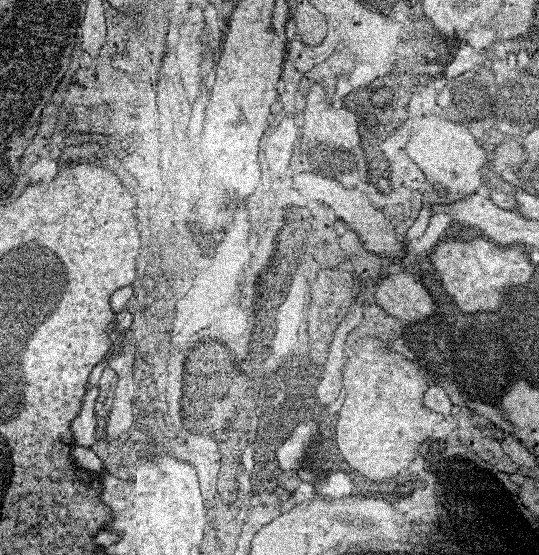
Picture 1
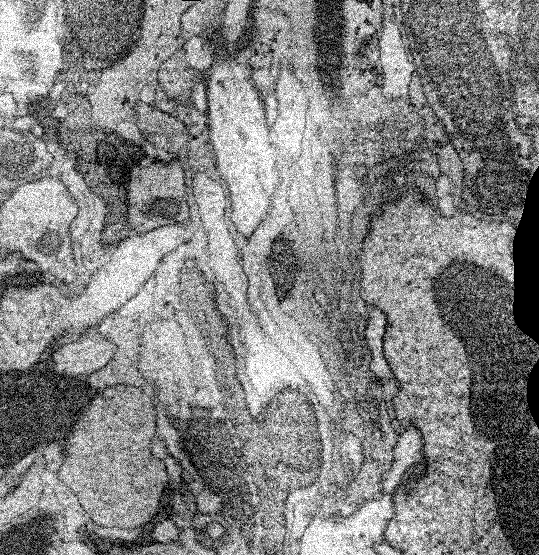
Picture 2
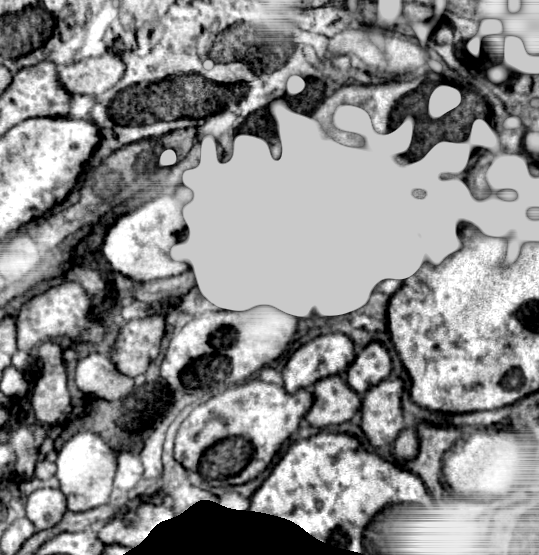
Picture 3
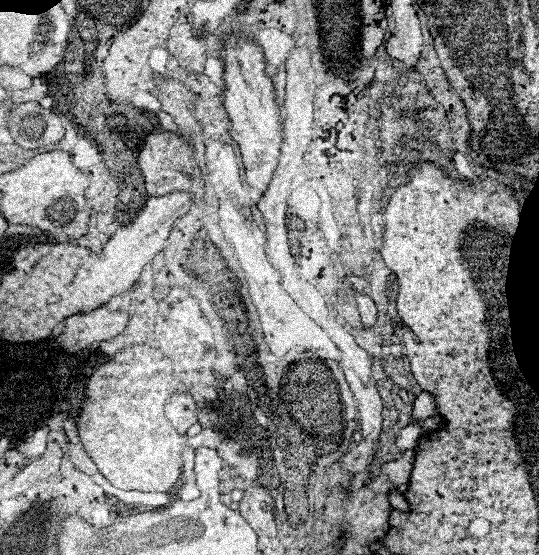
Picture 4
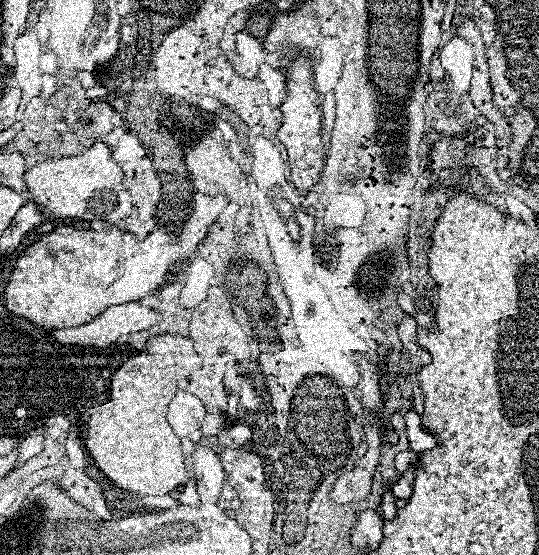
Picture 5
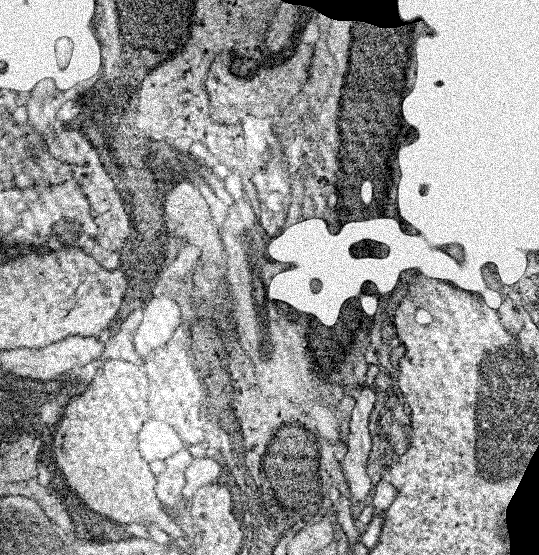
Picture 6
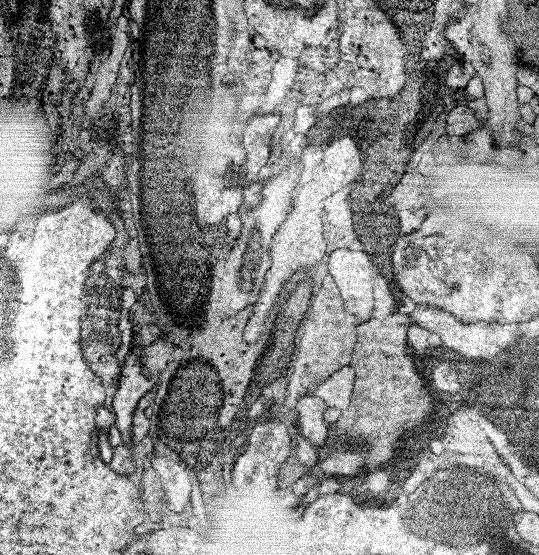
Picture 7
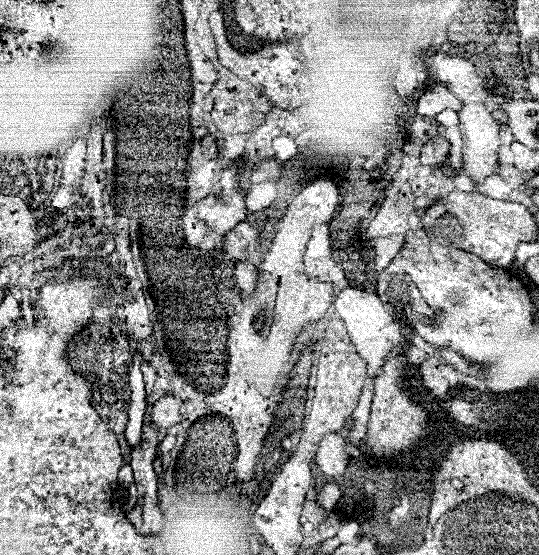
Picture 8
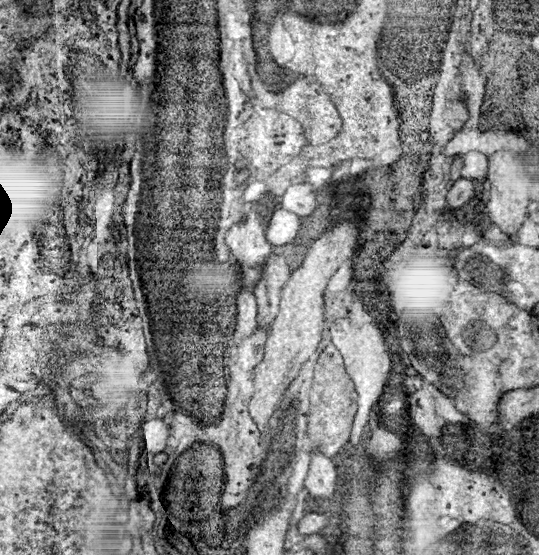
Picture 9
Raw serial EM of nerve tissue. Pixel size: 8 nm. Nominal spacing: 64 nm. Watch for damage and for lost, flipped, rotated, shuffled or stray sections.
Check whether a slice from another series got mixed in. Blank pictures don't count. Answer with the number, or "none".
3

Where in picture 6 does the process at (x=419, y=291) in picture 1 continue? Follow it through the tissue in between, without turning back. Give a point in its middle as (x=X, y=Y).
(x=45, y=364)

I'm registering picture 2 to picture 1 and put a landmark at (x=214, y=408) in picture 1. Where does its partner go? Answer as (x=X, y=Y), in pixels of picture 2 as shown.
(x=285, y=452)

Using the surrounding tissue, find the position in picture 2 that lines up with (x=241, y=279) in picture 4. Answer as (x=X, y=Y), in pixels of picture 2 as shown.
(x=223, y=317)

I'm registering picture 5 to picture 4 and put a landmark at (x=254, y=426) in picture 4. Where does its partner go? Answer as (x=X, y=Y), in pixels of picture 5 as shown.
(x=259, y=435)

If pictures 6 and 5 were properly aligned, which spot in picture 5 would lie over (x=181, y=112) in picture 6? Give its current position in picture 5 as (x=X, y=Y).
(x=201, y=74)

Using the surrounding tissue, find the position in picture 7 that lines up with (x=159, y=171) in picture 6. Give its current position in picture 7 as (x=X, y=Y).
(x=375, y=125)

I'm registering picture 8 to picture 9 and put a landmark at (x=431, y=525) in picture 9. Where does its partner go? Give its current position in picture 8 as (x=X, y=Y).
(x=443, y=493)

